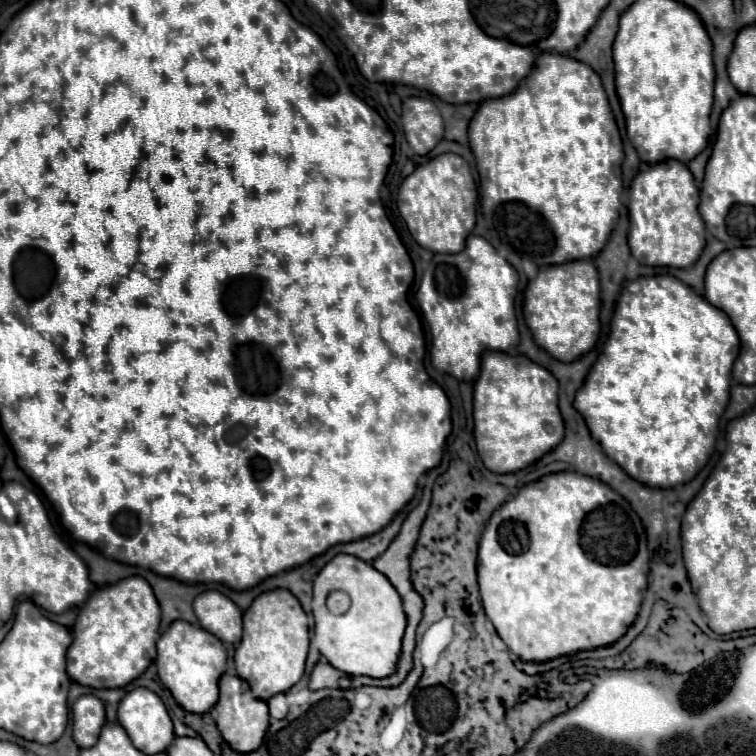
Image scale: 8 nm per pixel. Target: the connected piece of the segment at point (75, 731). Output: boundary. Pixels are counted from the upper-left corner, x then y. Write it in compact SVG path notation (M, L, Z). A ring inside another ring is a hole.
M82 695L72 705L72 735L78 747L92 747L104 725L104 703L94 695Z

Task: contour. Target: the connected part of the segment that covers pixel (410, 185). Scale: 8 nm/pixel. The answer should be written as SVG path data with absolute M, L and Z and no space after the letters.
M442 153L442 155L434 157L432 161L420 165L412 175L408 175L404 179L404 183L398 191L398 209L406 221L412 237L424 249L428 249L432 253L454 253L454 251L462 251L462 247L466 247L466 237L472 233L472 229L476 225L476 199L478 199L478 191L476 191L476 183L474 183L468 163L460 155Z

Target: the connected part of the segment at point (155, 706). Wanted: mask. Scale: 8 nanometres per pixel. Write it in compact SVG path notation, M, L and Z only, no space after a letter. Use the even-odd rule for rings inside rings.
M136 687L124 695L124 699L118 705L118 723L126 729L134 747L138 747L138 751L142 751L146 755L156 755L156 753L166 751L174 739L172 721L170 721L170 715L168 715L162 699L146 687Z

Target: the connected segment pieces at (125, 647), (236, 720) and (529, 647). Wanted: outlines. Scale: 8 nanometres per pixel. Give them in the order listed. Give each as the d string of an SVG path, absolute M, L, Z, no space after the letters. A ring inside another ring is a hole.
M126 577L112 587L98 589L90 595L78 619L72 627L72 645L68 649L68 675L86 687L94 689L116 689L126 687L130 681L140 677L148 665L156 659L156 639L160 631L160 605L152 593L152 587L142 577Z
M222 675L220 679L220 699L214 707L216 725L224 741L238 753L252 753L260 747L264 733L268 729L268 705L252 697L250 687L236 675Z
M572 471L552 473L552 475L542 477L540 481L528 483L526 487L520 489L520 493L514 499L510 499L498 511L494 511L494 515L490 517L490 521L482 533L482 539L480 539L478 583L480 583L480 595L482 595L486 615L492 621L492 625L496 627L500 639L508 645L508 649L514 655L518 655L522 661L542 663L542 661L556 659L560 655L570 655L570 653L584 651L584 649L598 649L598 647L612 645L628 631L628 627L634 623L634 619L640 611L640 603L644 599L646 581L648 581L648 559L650 559L644 531L640 531L638 521L634 521L632 517L634 517L634 513L630 509L630 503L622 495L618 495L612 487L608 487L606 483L602 483L598 479L578 475Z

